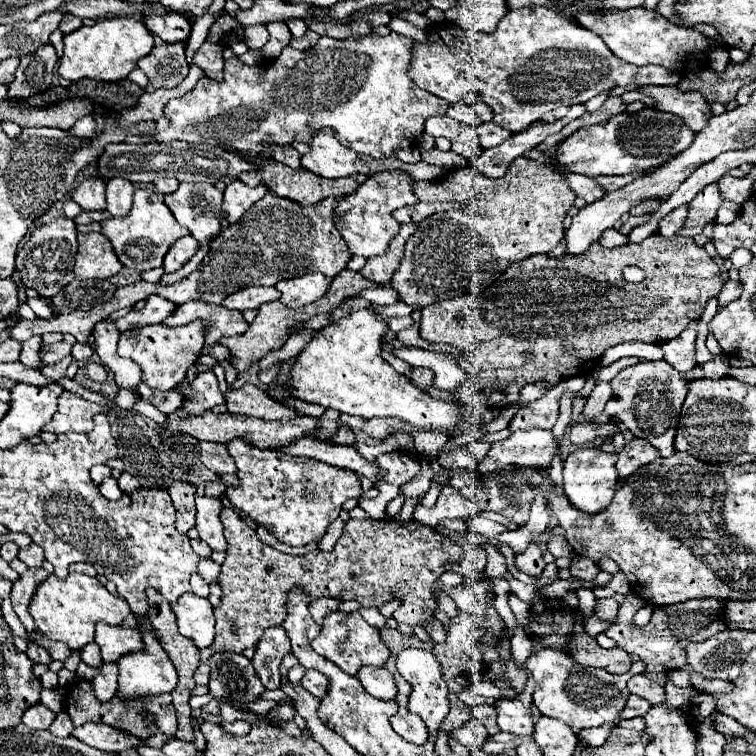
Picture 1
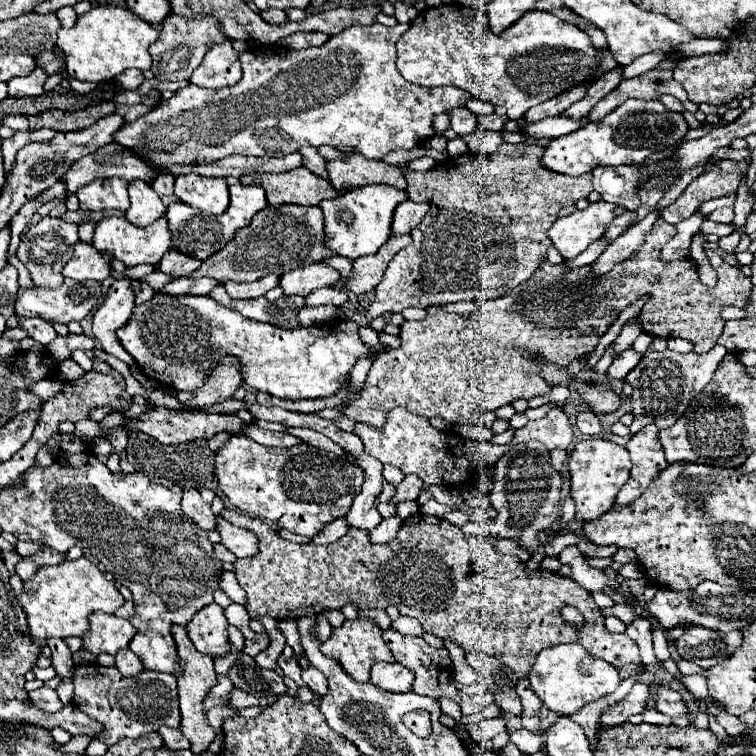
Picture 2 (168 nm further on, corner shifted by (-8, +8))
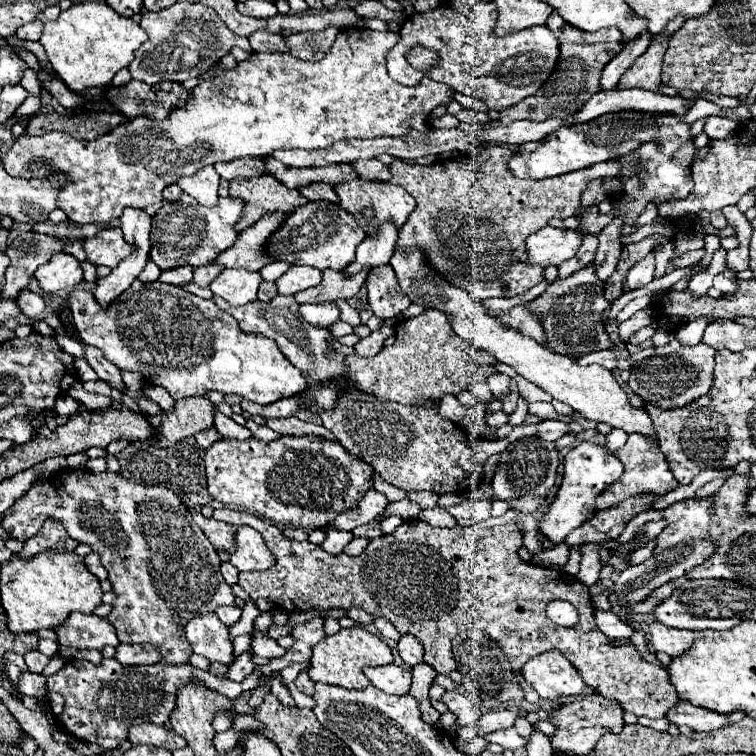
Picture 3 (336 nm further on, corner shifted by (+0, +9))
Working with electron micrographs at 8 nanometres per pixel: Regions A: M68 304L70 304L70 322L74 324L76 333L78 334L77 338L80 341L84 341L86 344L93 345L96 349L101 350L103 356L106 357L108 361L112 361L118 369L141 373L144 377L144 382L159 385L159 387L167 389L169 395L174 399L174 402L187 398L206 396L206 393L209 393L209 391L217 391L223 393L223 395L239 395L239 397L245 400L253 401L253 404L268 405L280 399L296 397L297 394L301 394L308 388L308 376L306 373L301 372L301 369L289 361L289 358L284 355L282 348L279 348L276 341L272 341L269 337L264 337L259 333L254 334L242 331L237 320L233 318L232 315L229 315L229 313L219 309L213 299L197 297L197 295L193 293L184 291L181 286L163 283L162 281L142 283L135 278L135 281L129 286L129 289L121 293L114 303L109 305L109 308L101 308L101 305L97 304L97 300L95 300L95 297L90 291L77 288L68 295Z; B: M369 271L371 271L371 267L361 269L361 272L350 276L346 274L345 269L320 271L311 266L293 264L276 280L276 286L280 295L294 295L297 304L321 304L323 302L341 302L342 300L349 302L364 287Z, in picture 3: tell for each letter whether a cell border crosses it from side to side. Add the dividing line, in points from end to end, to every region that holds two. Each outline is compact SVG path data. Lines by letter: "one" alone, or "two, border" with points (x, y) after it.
A: one
B: two, border (323, 271), (321, 279), (314, 286), (299, 290), (294, 296)

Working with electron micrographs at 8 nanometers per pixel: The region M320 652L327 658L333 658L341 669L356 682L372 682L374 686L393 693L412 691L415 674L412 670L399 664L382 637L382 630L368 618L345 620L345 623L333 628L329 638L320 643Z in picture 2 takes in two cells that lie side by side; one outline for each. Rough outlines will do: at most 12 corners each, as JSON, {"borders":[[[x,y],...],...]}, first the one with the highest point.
{"borders":[[[346,619],[320,643],[350,678],[370,681],[375,662],[396,662],[382,630]],[[375,662],[370,682],[387,692],[412,691],[414,672]]]}

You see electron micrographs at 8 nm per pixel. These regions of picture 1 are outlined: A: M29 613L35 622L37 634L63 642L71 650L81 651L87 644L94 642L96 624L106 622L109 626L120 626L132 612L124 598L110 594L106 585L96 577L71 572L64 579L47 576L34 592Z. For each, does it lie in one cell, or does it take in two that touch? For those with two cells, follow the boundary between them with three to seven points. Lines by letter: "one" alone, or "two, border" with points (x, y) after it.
A: one

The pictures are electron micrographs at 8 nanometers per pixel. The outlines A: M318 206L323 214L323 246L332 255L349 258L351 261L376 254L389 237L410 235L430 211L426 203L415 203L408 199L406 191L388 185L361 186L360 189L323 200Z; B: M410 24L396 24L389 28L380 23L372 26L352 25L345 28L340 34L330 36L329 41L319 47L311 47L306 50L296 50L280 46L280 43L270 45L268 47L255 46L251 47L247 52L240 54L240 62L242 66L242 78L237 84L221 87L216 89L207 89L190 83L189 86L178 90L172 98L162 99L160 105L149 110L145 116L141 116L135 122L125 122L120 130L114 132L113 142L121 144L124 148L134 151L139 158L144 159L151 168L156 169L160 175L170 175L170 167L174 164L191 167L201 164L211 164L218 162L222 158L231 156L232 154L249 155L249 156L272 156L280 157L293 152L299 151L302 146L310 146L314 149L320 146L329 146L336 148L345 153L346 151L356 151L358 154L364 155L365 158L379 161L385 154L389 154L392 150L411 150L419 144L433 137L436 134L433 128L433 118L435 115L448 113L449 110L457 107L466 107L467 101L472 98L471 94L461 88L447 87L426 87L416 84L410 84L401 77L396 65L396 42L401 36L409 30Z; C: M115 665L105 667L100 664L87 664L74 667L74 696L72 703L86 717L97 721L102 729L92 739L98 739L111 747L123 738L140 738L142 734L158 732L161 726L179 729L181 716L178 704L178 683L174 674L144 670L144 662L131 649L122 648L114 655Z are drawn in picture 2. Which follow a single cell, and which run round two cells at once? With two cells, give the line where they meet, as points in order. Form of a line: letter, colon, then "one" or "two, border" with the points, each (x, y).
A: two, border (408, 199), (405, 199), (393, 211), (389, 226), (390, 236)
B: one
C: two, border (115, 665), (122, 674), (127, 676), (143, 670)

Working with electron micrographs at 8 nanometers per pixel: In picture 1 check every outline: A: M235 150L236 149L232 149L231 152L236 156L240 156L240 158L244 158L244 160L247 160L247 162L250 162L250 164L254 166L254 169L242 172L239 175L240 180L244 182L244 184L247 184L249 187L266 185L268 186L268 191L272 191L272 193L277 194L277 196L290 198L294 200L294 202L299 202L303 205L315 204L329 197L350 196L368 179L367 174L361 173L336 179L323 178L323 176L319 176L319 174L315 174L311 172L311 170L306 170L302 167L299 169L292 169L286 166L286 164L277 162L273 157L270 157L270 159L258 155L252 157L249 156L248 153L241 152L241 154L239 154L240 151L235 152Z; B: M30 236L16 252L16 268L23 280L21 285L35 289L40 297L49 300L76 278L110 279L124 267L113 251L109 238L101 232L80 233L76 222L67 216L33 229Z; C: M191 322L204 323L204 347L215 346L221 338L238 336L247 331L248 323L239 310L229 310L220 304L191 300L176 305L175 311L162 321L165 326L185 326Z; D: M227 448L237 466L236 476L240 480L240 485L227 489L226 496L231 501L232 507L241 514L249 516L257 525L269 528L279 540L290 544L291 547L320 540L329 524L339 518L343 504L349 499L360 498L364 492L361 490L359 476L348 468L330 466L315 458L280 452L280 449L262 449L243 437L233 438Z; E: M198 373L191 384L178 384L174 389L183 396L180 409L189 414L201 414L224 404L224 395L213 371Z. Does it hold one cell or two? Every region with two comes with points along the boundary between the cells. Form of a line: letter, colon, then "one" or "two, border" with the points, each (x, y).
A: one
B: two, border (79, 232), (73, 262), (73, 271), (76, 277)
C: one
D: one
E: one

